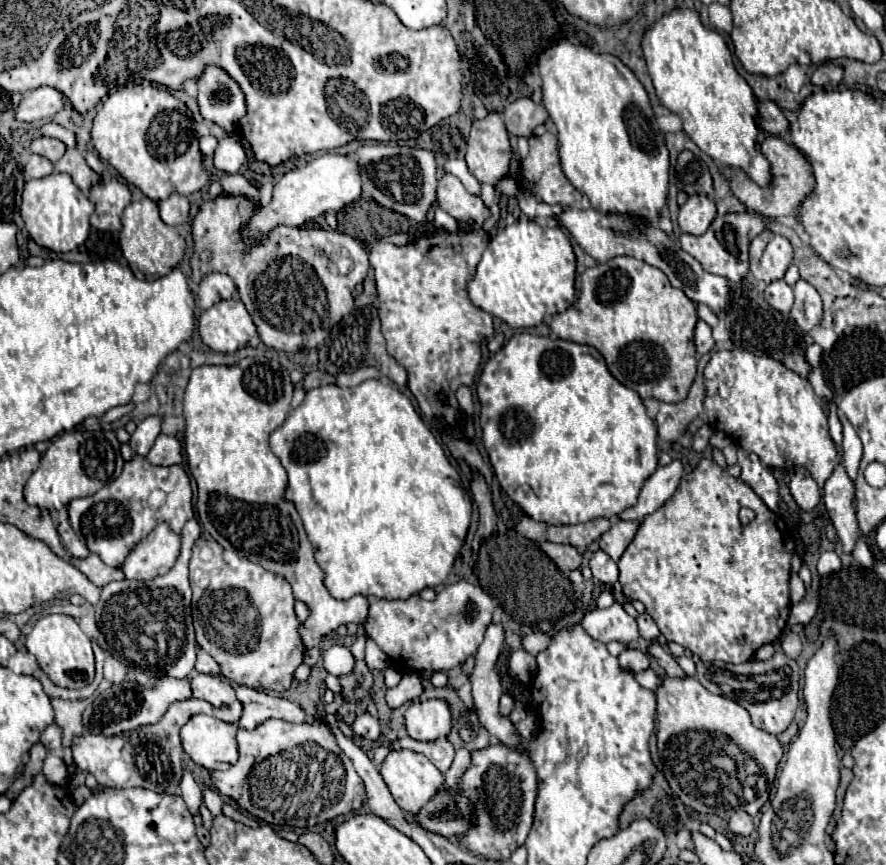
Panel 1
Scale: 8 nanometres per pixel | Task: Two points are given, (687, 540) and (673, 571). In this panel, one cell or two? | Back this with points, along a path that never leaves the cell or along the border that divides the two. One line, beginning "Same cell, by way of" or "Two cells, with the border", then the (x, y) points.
Same cell, by way of (686, 559)

